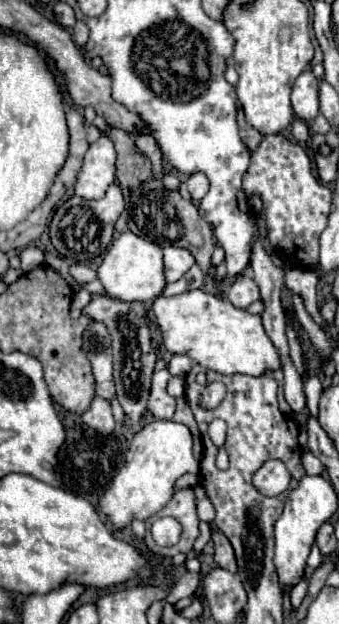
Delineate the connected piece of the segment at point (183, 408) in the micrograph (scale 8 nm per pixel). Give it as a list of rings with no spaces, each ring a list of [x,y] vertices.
[[[180,397],[180,399],[176,399],[176,401],[178,401],[178,405],[176,405],[176,411],[172,420],[184,423],[184,425],[190,429],[193,436],[200,437],[197,423],[194,419],[192,411],[190,411],[190,405],[188,405],[186,397]]]

